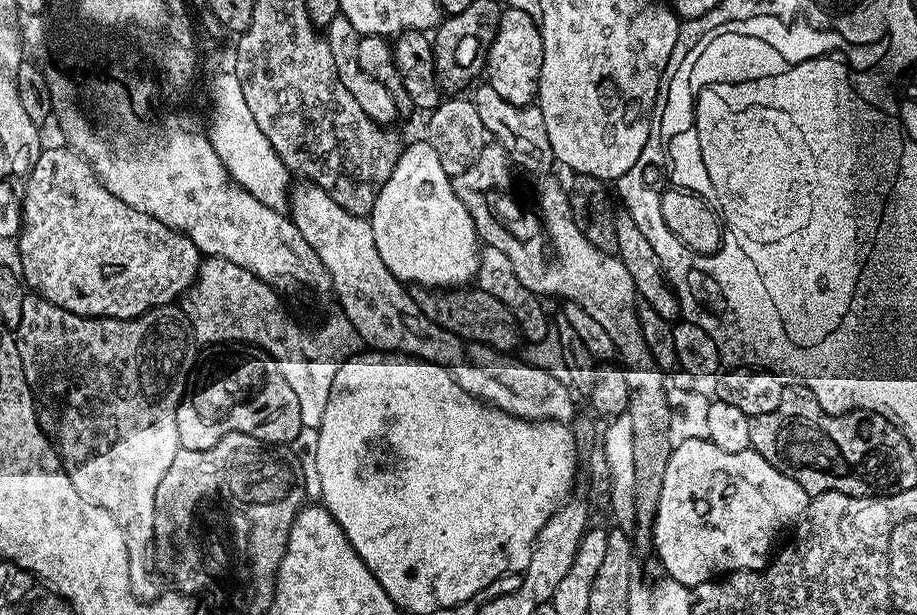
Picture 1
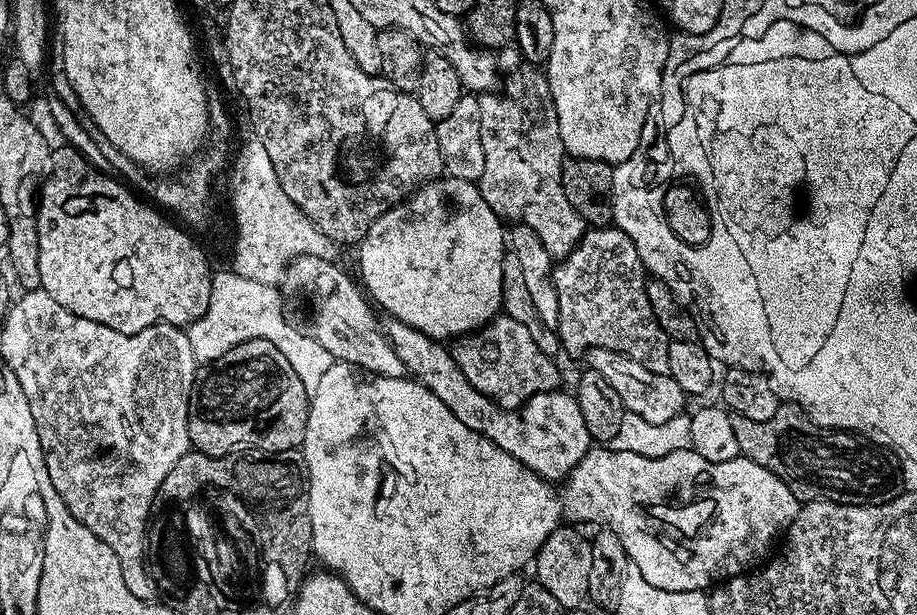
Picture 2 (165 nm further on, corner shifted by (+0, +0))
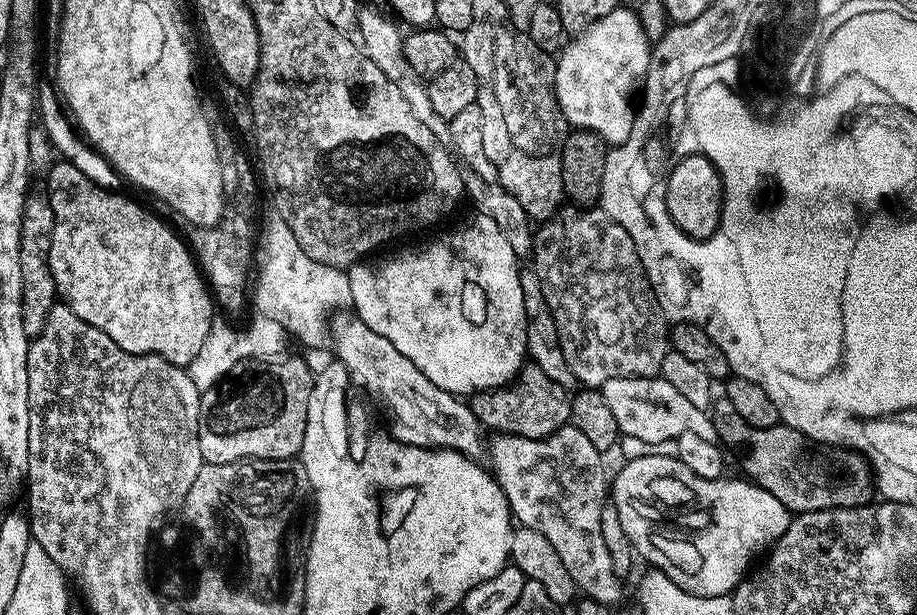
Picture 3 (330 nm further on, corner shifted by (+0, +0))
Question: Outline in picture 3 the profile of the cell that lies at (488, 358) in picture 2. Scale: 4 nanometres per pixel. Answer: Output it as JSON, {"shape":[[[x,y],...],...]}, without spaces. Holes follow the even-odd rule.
{"shape":[[[525,363],[520,369],[518,379],[511,386],[495,389],[491,392],[477,392],[471,397],[470,407],[485,429],[506,436],[521,436],[535,440],[547,440],[550,434],[565,427],[572,418],[572,401],[569,389],[558,386],[538,366]]]}

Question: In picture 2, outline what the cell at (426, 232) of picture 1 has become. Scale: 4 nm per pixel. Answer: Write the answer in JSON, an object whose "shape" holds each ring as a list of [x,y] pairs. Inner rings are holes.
{"shape":[[[450,175],[432,180],[420,185],[408,199],[388,208],[366,230],[358,245],[359,283],[377,309],[385,308],[391,319],[402,321],[431,340],[444,342],[469,335],[485,327],[502,308],[506,255],[503,226],[473,181]]]}

